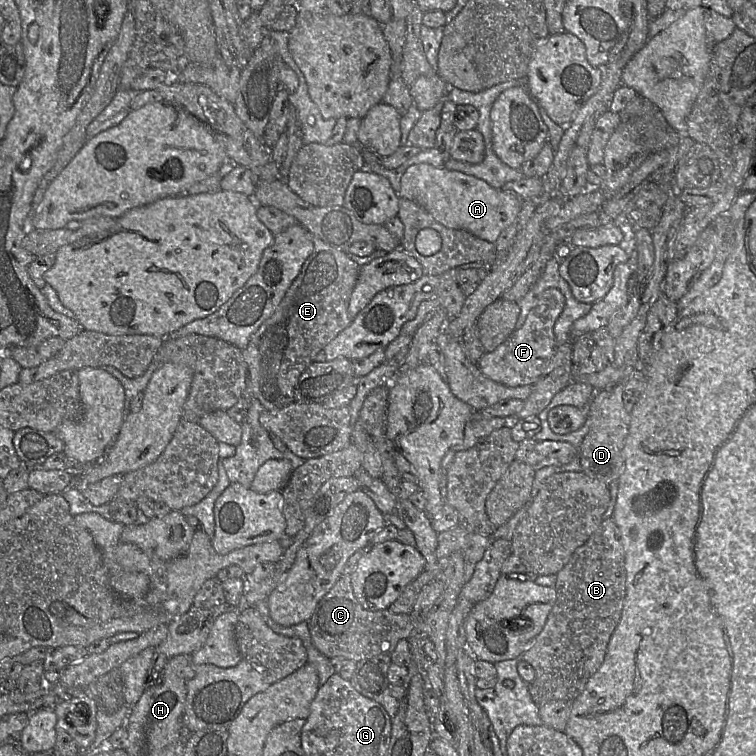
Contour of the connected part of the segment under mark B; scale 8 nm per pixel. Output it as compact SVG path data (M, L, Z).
M603 519L598 530L572 552L569 560L555 576L554 605L543 629L520 656L521 660L534 669L534 679L528 688L537 705L553 700L572 701L583 691L588 679L603 662L608 638L619 617L625 584L623 548L612 520Z

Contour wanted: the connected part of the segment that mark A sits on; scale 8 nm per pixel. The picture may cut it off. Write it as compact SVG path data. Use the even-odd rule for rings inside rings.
M428 163L414 164L405 170L399 197L417 203L445 227L465 230L491 243L495 243L503 229L516 223L523 201L512 191L495 189L482 179Z

